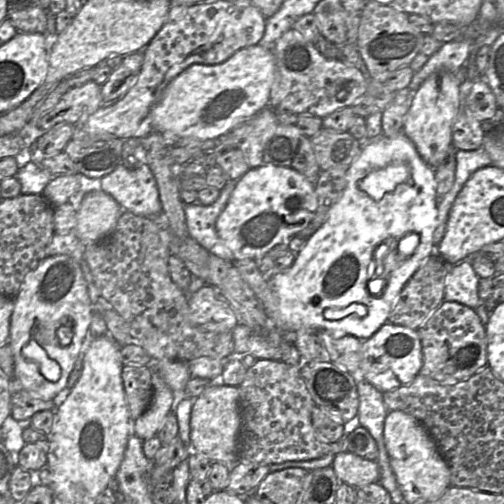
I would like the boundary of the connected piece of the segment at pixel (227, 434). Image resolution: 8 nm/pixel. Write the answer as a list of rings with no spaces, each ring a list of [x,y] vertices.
[[[213,385],[195,398],[190,417],[191,449],[206,456],[211,462],[220,462],[231,471],[238,460],[238,433],[240,428],[239,388]]]

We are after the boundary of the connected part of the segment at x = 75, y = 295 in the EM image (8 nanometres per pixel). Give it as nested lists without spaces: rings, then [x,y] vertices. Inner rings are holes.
[[[64,254],[45,257],[35,269],[25,276],[14,301],[10,318],[9,344],[15,358],[16,378],[22,388],[32,396],[43,400],[53,400],[66,387],[77,359],[83,357],[94,312],[79,262]],[[69,323],[71,326],[66,326],[65,329],[68,330],[68,337],[70,331],[70,342],[61,345],[57,330],[60,326]]]

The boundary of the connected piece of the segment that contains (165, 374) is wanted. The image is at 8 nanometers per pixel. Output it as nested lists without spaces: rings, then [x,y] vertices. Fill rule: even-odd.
[[[169,359],[154,360],[151,367],[158,371],[162,379],[172,390],[174,402],[171,406],[171,412],[175,413],[178,403],[189,398],[184,393],[187,382],[192,378],[187,366],[188,361],[176,361]]]

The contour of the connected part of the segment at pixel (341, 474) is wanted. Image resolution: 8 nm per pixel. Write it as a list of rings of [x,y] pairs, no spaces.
[[[349,452],[334,454],[331,467],[340,483],[346,483],[354,488],[378,483],[380,477],[376,461],[366,460]]]

